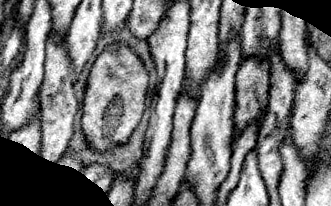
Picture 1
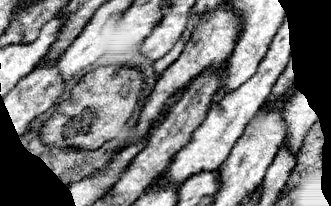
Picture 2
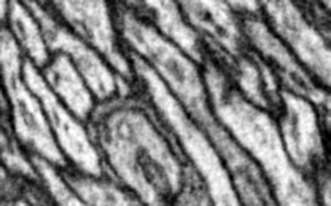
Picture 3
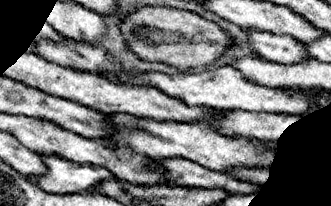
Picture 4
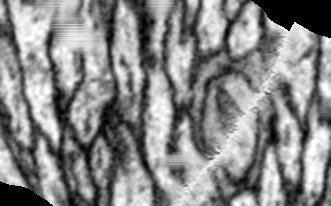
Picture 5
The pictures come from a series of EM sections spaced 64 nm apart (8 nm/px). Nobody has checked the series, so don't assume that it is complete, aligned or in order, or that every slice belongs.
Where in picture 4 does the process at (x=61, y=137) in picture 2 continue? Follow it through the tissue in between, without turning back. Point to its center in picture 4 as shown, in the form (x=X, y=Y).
(x=182, y=39)

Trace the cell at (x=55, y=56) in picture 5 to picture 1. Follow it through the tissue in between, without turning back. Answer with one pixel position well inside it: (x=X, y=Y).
(x=244, y=205)

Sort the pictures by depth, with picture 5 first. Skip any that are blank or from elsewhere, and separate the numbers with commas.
5, 4, 1, 3, 2

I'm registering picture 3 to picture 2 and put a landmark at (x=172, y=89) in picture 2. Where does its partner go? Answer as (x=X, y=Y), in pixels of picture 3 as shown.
(x=155, y=92)

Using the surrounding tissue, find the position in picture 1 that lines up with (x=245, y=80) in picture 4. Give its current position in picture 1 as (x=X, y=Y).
(x=157, y=9)

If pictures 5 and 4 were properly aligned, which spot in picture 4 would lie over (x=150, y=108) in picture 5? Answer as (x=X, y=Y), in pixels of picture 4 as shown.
(x=158, y=107)

